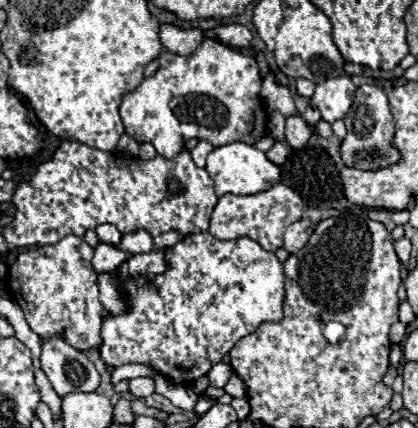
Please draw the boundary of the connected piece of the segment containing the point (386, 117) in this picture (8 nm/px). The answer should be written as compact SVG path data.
M360 86L356 90L356 98L344 118L344 124L346 124L348 136L342 140L340 156L346 166L358 168L358 170L376 170L376 168L386 168L388 164L400 162L400 150L392 144L394 122L388 108L388 98L378 86Z

